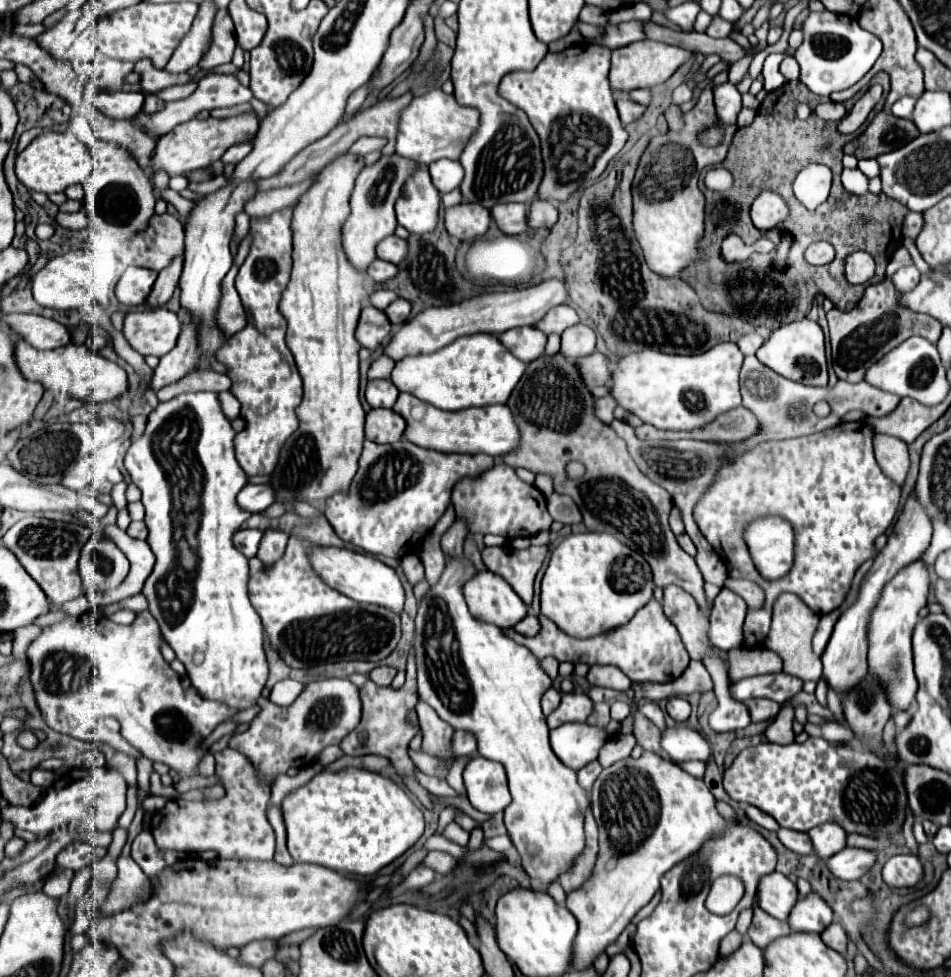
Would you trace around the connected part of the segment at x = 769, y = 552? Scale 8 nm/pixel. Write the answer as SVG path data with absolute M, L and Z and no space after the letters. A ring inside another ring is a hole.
M767 515L753 519L743 533L751 559L759 573L773 581L787 575L787 569L795 561L795 537L793 527L779 515Z

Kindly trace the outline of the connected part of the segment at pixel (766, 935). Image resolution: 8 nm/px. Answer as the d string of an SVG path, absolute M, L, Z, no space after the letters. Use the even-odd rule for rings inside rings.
M755 907L755 913L753 913L753 923L749 927L749 939L765 949L769 943L777 941L779 937L785 937L791 933L791 927L783 921L775 921L775 917L767 915L763 909Z

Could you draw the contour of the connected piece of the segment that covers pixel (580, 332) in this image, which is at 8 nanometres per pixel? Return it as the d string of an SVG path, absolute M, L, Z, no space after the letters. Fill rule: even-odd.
M573 325L569 329L563 331L561 335L561 353L565 353L567 357L587 357L591 353L595 353L597 347L597 335L589 325Z

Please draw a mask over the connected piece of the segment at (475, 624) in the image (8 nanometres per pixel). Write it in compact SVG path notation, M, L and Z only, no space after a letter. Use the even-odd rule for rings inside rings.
M447 555L445 559L445 569L439 577L439 581L435 585L431 585L431 589L427 591L427 595L421 599L419 603L419 613L417 613L417 619L415 619L415 661L417 661L417 685L419 685L419 697L429 703L437 715L447 721L453 729L461 729L461 731L471 731L477 739L477 747L479 747L479 753L487 759L493 759L493 761L499 761L505 765L505 771L507 771L507 777L509 777L509 791L511 791L511 797L513 801L509 803L509 807L505 809L505 827L509 831L509 837L513 841L513 845L517 847L517 851L521 853L521 861L523 861L523 869L527 871L529 877L535 877L535 879L541 879L545 885L549 885L551 881L555 881L565 869L567 865L571 865L573 857L579 853L579 849L583 849L585 845L585 833L583 833L583 813L589 805L587 797L585 797L585 791L579 787L577 783L577 773L573 769L569 769L567 765L563 765L557 755L553 753L551 745L549 745L549 727L545 723L545 715L541 713L541 695L551 687L551 677L543 671L541 667L541 661L523 645L517 645L513 639L509 639L501 627L493 625L493 623L485 623L477 617L471 615L467 603L465 603L465 597L463 597L463 585L467 579L475 577L477 575L477 567L473 565L471 559L467 557L451 557Z

